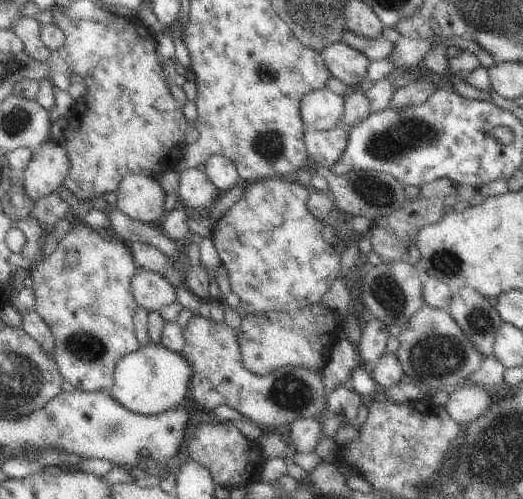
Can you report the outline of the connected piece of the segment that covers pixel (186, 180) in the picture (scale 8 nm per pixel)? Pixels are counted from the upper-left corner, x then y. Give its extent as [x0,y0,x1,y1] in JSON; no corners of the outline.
[177,167,221,209]

